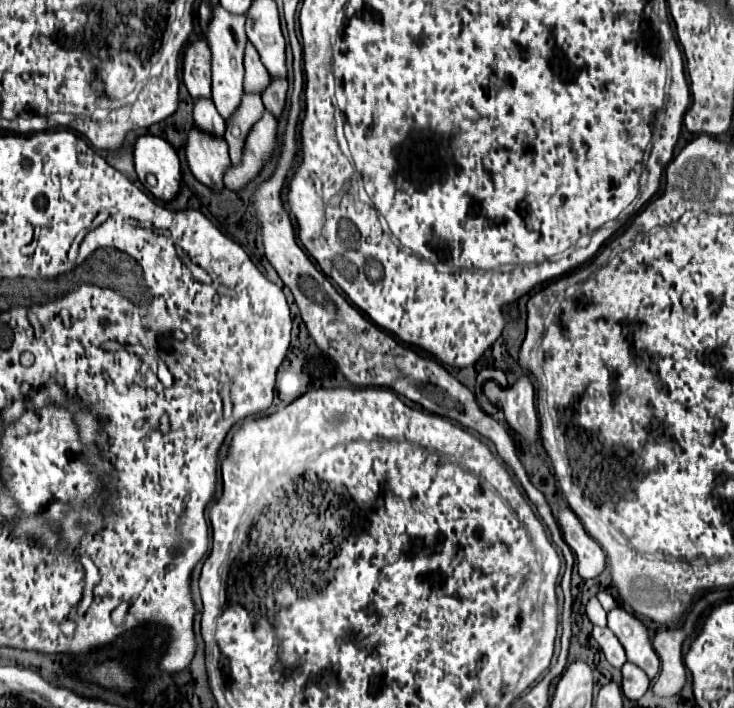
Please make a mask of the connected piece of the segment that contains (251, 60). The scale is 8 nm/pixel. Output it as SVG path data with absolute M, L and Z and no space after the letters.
M248 43L246 47L244 67L246 67L246 77L244 77L246 93L262 95L262 91L270 85L270 75L268 71L264 71L264 65L260 63L260 57L256 55L256 49L252 47L252 43Z

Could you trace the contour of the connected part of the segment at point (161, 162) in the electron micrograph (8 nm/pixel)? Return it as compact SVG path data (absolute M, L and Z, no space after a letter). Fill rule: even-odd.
M142 135L134 145L134 163L140 183L160 201L172 201L182 187L182 165L176 149L162 137ZM148 175L156 177L154 187L146 183Z

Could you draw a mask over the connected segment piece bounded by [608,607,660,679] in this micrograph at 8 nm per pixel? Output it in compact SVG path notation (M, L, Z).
M614 607L608 611L608 627L626 649L628 661L642 667L646 675L654 679L660 669L660 661L652 647L648 627L634 613L628 613L624 607Z

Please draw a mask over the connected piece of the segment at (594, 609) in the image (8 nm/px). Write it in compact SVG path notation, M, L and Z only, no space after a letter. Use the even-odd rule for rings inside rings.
M590 597L588 605L586 605L586 615L588 619L594 623L594 625L600 625L600 627L606 627L606 611L602 609L600 601L596 597Z

